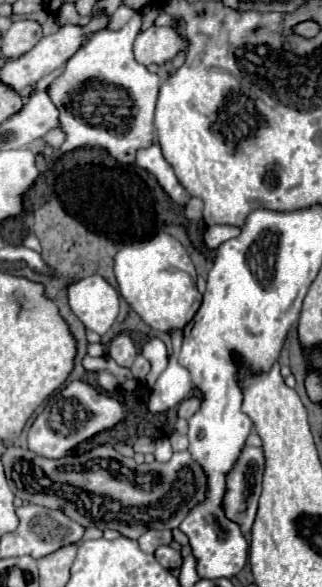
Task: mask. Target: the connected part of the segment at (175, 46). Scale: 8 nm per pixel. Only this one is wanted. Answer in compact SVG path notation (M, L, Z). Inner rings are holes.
M151 26L135 40L135 60L149 66L171 62L179 52L187 52L187 38L175 28Z

